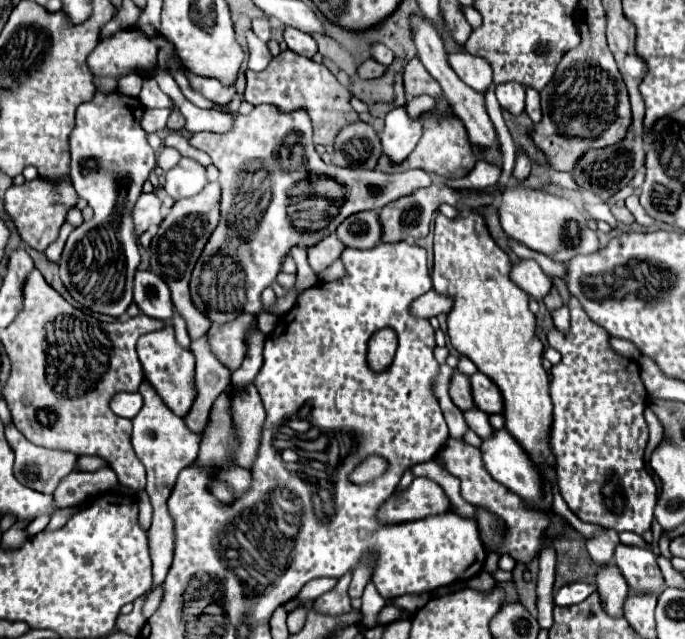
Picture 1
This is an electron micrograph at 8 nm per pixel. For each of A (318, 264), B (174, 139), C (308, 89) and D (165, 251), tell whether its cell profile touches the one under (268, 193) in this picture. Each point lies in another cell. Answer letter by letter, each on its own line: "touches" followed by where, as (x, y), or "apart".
A: touches (320, 240)
B: touches (200, 150)
C: touches (292, 111)
D: touches (200, 255)

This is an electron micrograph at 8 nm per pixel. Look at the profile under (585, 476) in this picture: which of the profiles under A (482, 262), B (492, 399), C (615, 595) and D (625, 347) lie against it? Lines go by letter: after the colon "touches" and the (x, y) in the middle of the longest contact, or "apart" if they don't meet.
A: touches (551, 421)
B: apart
C: apart
D: touches (618, 353)

